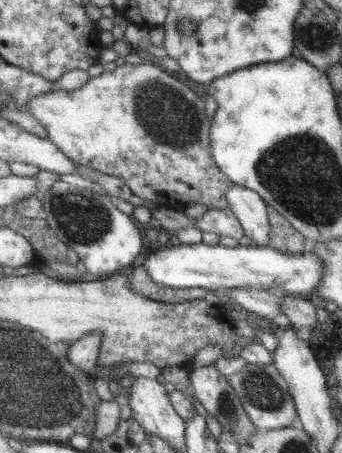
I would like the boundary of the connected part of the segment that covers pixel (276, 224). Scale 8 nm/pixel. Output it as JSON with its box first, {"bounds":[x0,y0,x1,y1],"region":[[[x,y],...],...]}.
{"bounds":[266,207,304,256],"region":[[[273,207],[266,209],[270,226],[267,248],[275,248],[281,254],[299,256],[304,253],[304,236],[297,232]]]}

